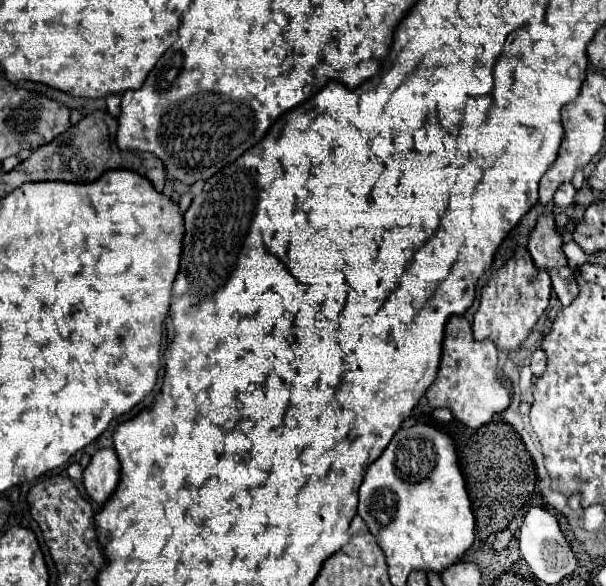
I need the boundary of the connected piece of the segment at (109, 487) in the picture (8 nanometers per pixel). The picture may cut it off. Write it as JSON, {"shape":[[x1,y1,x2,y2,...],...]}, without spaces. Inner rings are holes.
{"shape":[[111,448,99,450,83,472,85,490,99,506,103,506,113,496,113,492,117,490,119,478,121,478,119,458]]}

